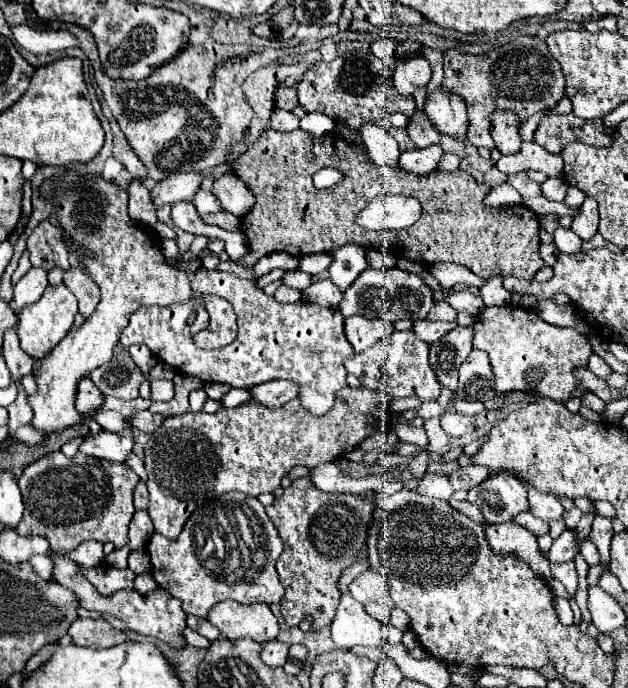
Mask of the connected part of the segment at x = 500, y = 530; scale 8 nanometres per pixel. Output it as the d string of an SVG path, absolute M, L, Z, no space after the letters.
M504 522L504 524L498 524L498 526L486 526L484 530L486 530L490 546L496 552L500 552L500 554L514 552L514 554L518 554L518 558L530 562L530 568L542 580L552 578L548 560L540 554L540 548L536 544L536 536L530 530L526 530L526 528L522 528L514 522Z

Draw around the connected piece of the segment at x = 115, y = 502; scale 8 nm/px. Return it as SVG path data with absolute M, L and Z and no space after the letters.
M62 452L46 454L26 466L18 478L24 496L24 516L16 532L22 536L44 536L52 550L62 554L76 550L88 540L112 542L116 548L122 548L128 544L128 524L134 514L132 492L138 482L138 474L124 462L106 462L84 454L72 458L66 458Z

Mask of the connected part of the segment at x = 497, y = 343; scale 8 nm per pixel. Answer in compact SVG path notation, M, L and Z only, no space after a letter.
M494 306L484 308L474 322L474 348L484 350L490 358L494 372L496 392L534 392L548 396L558 402L566 402L570 392L576 388L572 370L586 366L592 348L588 338L578 334L574 328L558 328L542 318L534 310L516 306Z

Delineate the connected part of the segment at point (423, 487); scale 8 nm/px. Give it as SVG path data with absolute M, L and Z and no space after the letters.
M426 472L418 486L418 492L432 496L432 498L446 500L446 496L452 494L452 484L450 484L448 476L442 472Z

